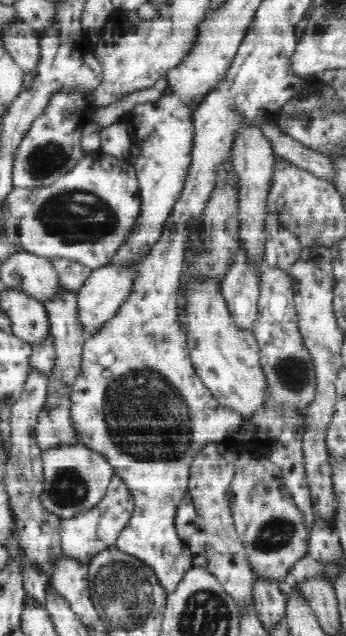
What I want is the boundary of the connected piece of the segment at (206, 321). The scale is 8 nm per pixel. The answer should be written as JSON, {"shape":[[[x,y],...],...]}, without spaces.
{"shape":[[[196,284],[198,287],[192,285],[188,305],[190,337],[187,342],[191,362],[220,405],[241,413],[247,419],[265,398],[265,377],[259,362],[258,346],[250,331],[238,331],[233,327],[217,285]]]}

